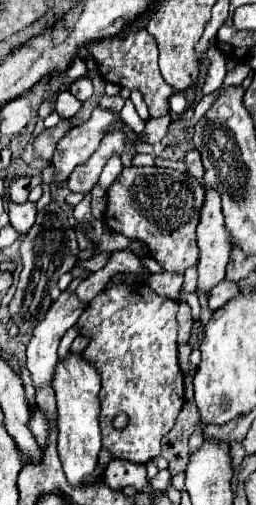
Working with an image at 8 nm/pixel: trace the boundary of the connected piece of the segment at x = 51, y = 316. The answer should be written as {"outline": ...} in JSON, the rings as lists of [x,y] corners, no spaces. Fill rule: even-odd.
{"outline":[[[69,288],[67,290],[61,290],[61,296],[57,300],[51,302],[51,308],[47,310],[45,318],[35,326],[33,334],[31,334],[31,340],[27,344],[27,368],[31,370],[31,376],[33,376],[33,382],[35,386],[47,382],[51,384],[53,382],[53,374],[55,374],[55,364],[57,364],[57,348],[59,348],[59,340],[63,338],[63,334],[75,326],[75,322],[79,320],[79,316],[87,310],[87,302],[81,302],[75,292],[71,292]]]}

